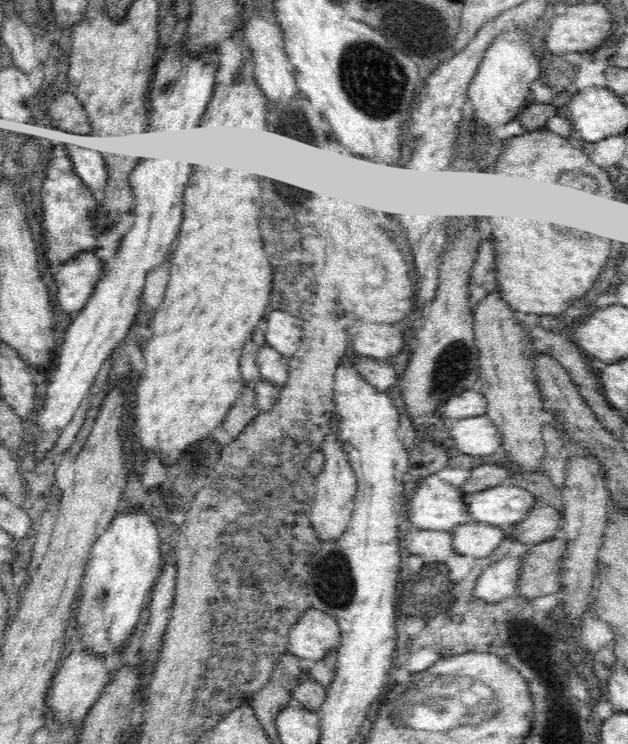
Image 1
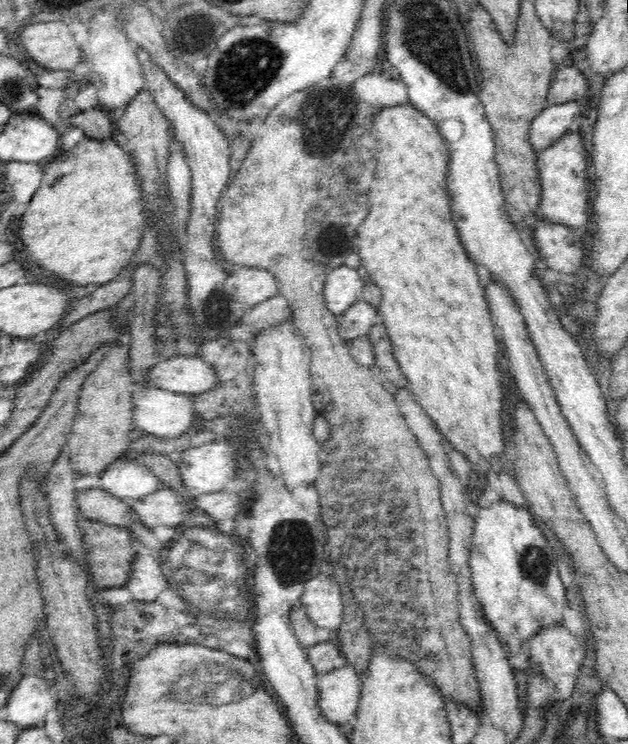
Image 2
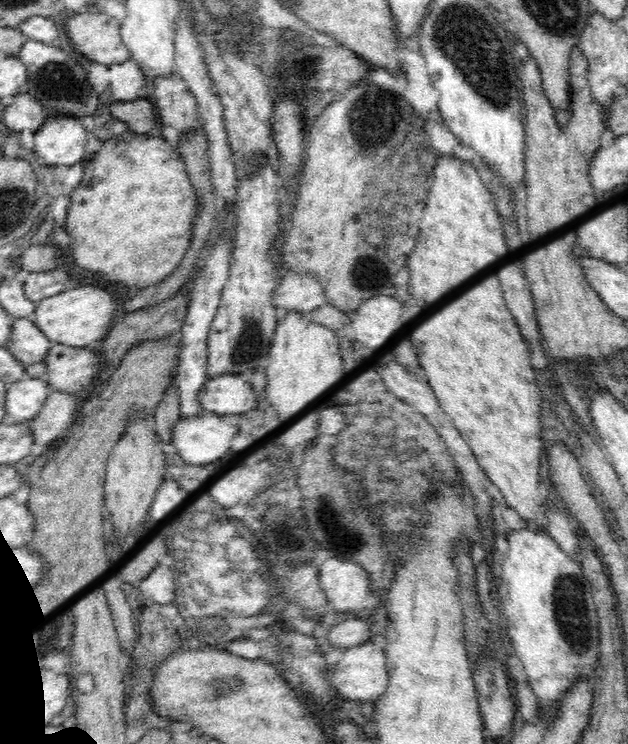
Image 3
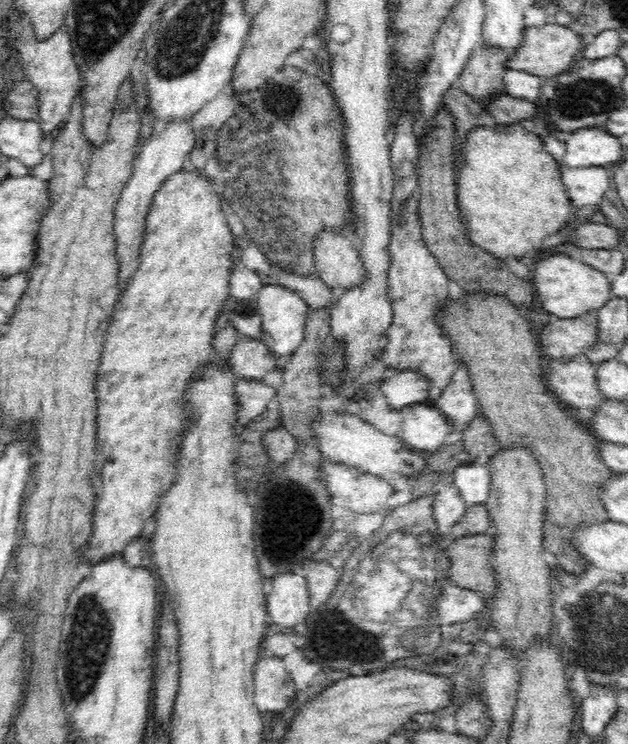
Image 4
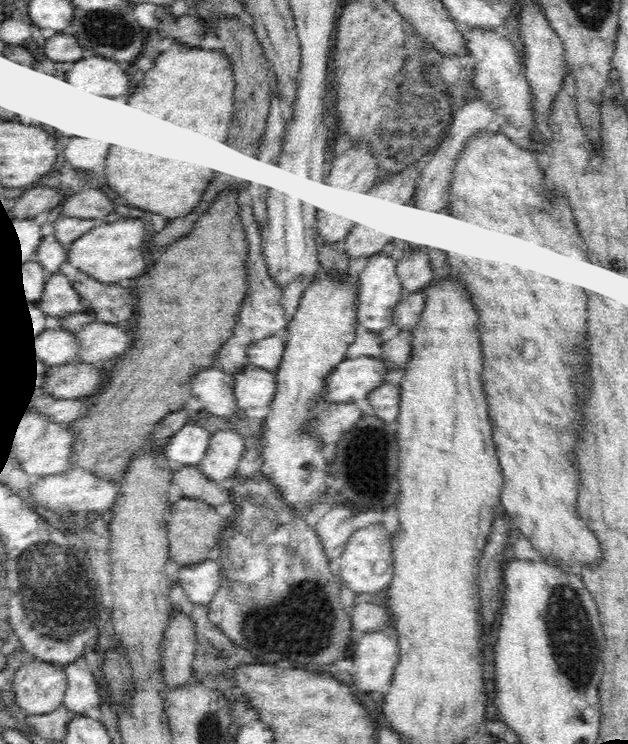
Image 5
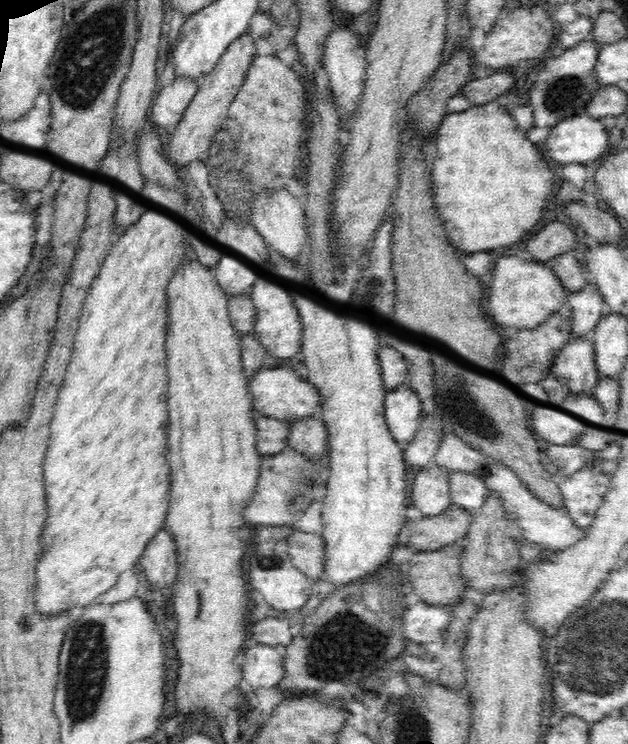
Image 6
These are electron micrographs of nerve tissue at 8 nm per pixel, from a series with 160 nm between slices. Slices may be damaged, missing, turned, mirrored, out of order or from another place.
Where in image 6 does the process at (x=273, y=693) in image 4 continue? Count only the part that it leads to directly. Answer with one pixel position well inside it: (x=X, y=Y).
(x=263, y=667)

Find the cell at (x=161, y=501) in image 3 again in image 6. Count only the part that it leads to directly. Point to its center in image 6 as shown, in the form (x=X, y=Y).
(x=468, y=491)

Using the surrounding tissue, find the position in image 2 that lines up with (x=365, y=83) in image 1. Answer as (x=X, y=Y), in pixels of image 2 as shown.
(x=247, y=84)

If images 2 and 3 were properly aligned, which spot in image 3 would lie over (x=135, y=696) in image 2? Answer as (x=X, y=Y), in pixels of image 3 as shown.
(x=135, y=689)

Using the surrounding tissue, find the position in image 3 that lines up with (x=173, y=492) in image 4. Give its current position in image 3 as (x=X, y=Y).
(x=475, y=471)

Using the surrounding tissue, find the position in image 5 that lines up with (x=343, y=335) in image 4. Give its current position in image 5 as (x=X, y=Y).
(x=315, y=303)

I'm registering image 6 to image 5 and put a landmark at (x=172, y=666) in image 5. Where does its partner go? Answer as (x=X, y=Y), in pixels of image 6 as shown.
(x=467, y=700)

